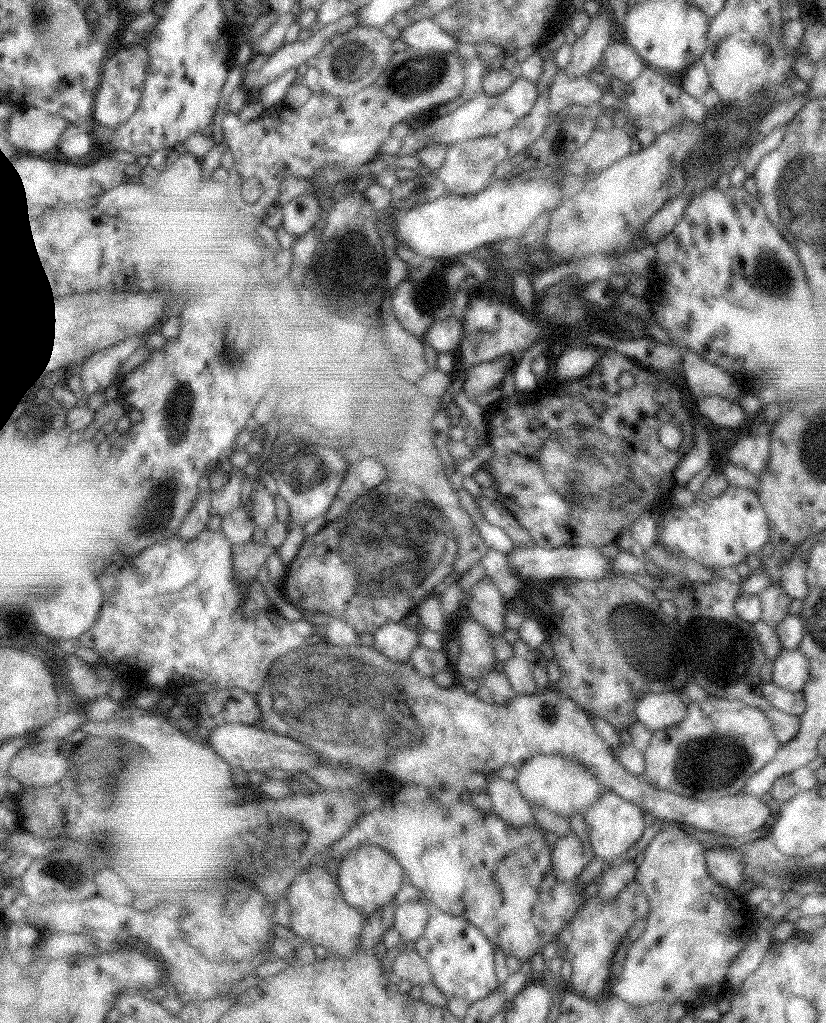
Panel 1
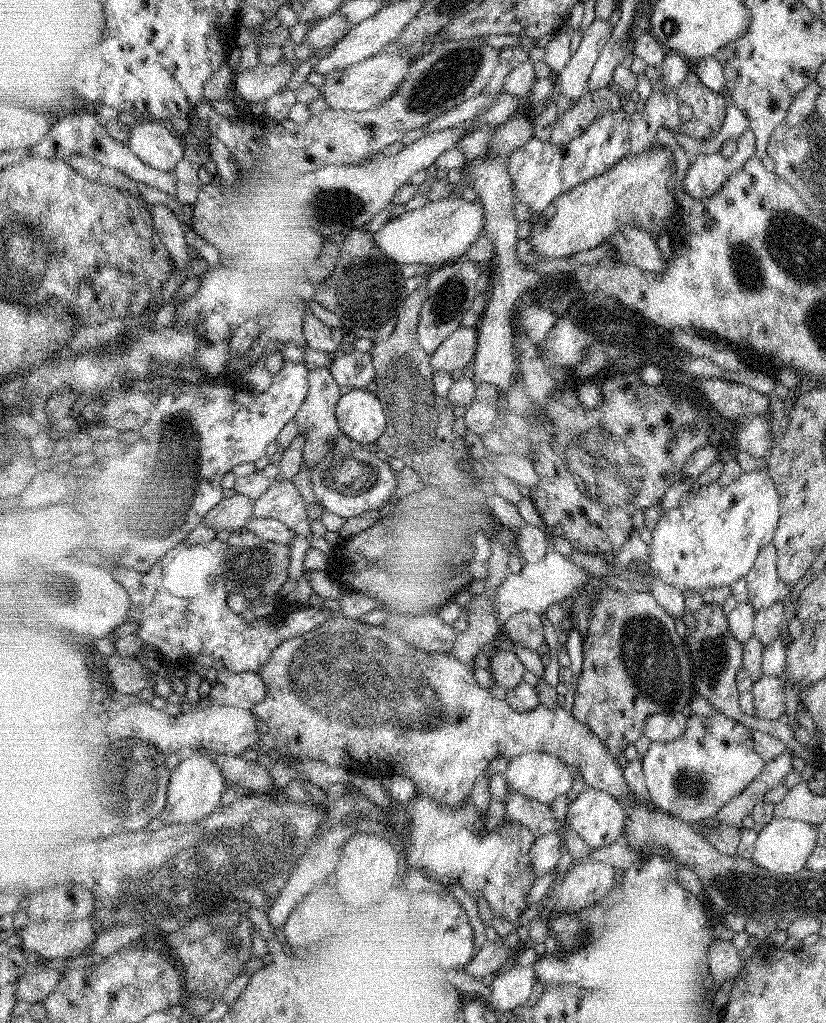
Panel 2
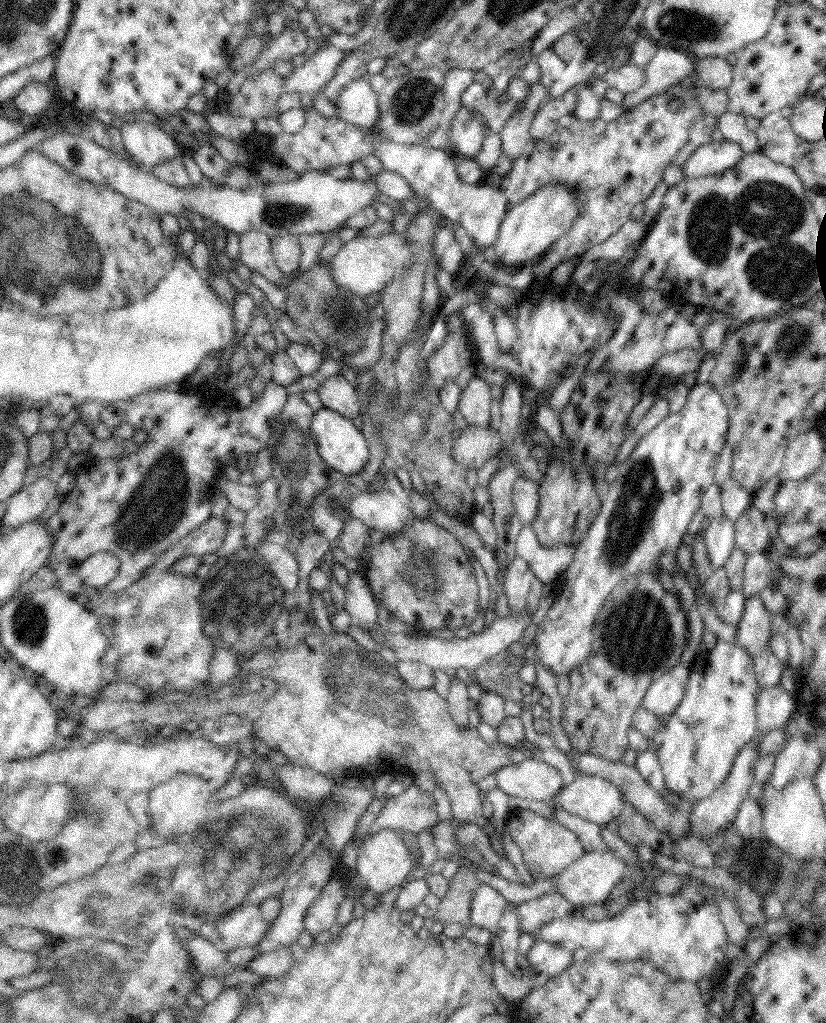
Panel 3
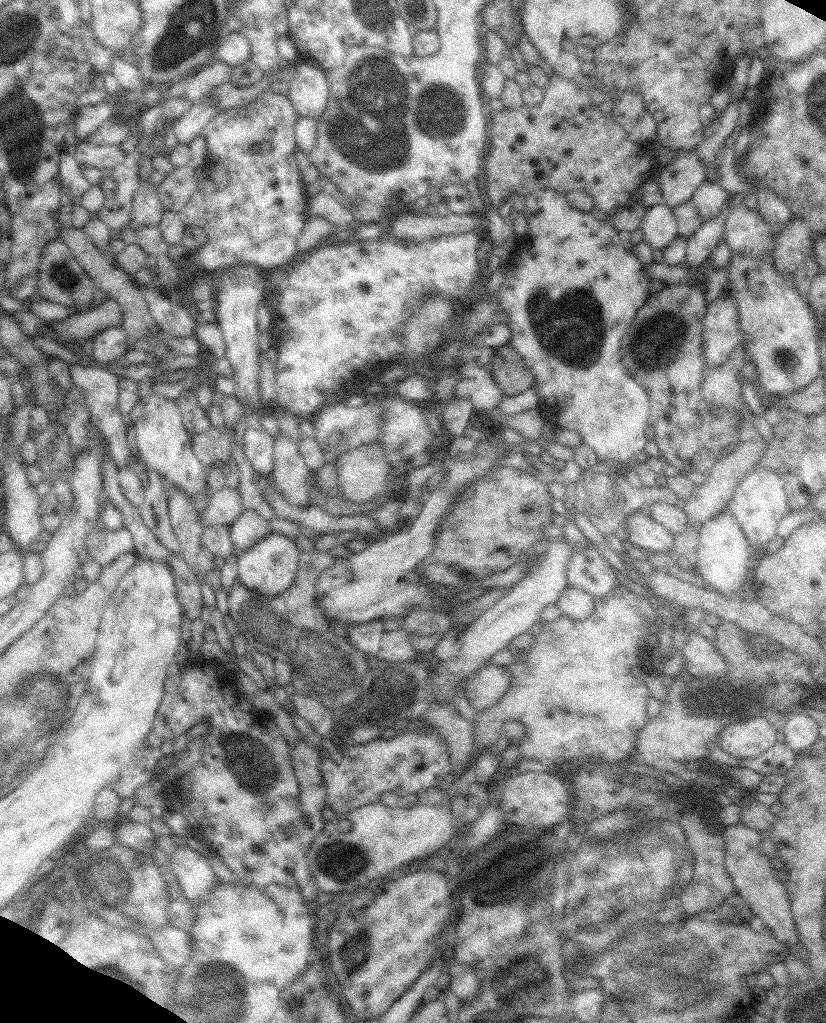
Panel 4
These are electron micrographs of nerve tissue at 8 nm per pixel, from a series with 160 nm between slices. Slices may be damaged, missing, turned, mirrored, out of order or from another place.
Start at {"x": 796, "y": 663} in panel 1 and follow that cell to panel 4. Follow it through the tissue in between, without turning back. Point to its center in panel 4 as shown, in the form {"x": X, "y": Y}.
{"x": 743, "y": 231}

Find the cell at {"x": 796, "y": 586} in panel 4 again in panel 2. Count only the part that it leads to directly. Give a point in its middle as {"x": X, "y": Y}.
{"x": 546, "y": 854}

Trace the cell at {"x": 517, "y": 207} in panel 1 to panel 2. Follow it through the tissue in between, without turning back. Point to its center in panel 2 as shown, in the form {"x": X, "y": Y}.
{"x": 441, "y": 232}

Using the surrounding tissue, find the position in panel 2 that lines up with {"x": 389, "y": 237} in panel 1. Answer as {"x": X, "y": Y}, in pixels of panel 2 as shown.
{"x": 410, "y": 251}

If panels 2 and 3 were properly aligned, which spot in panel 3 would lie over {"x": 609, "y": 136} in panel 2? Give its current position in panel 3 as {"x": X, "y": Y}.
{"x": 587, "y": 130}

